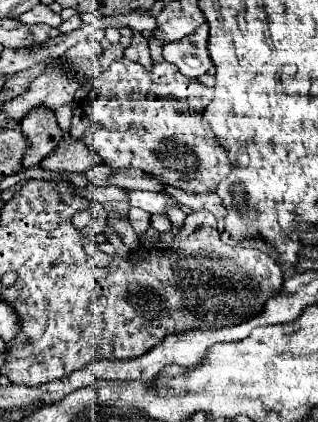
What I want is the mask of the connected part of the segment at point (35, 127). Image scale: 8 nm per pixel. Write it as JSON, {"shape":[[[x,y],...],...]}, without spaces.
{"shape":[[[33,107],[33,111],[29,111],[21,121],[21,127],[29,141],[29,149],[23,159],[25,167],[37,167],[63,137],[55,121],[55,113],[47,107]]]}

